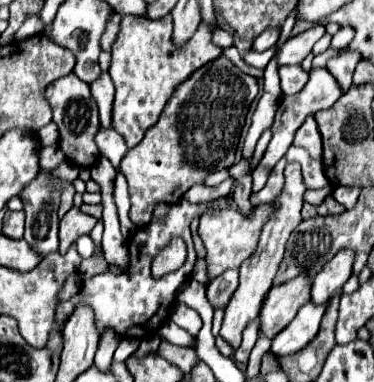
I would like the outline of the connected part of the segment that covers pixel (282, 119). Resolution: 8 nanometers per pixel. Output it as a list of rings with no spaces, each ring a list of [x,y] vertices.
[[[319,68],[319,70],[311,70],[309,72],[309,82],[303,86],[301,92],[297,94],[291,94],[291,96],[283,96],[281,104],[279,104],[279,110],[275,114],[275,120],[271,124],[271,132],[273,132],[273,138],[261,158],[261,162],[257,164],[257,168],[253,170],[253,192],[261,190],[267,182],[267,176],[271,172],[271,168],[281,160],[281,156],[287,152],[287,148],[291,146],[293,142],[293,134],[295,130],[303,124],[303,120],[311,114],[311,112],[319,112],[319,110],[327,110],[333,106],[333,102],[341,96],[343,92],[339,90],[339,84],[335,82],[335,78],[329,74],[327,68]]]

